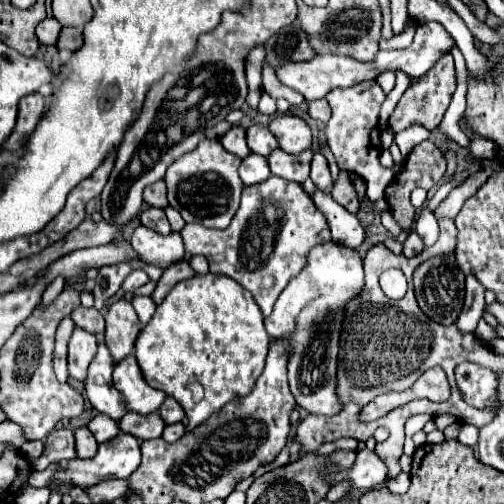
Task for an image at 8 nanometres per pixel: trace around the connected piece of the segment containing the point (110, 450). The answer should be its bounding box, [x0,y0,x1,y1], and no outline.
[48,433,140,489]

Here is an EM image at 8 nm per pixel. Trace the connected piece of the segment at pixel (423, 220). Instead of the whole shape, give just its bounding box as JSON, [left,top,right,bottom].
[416,211,438,247]

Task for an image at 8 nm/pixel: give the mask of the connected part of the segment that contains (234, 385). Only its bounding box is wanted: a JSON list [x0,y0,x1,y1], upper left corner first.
[136,273,270,433]

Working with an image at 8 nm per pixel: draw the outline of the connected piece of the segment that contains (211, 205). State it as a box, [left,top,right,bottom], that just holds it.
[164,139,244,229]

